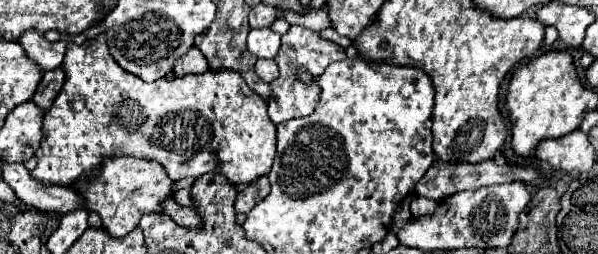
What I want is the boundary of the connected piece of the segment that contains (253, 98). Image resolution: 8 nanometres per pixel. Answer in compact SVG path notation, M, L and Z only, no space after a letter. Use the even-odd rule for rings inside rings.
M97 36L95 42L83 46L69 44L63 70L65 84L51 110L45 114L43 140L35 152L37 168L31 172L41 184L73 186L81 178L99 176L103 160L115 156L155 160L173 180L223 172L233 184L251 184L271 170L277 128L267 116L267 102L245 84L239 72L207 70L205 74L187 74L173 80L161 78L149 84L115 64L103 36Z

